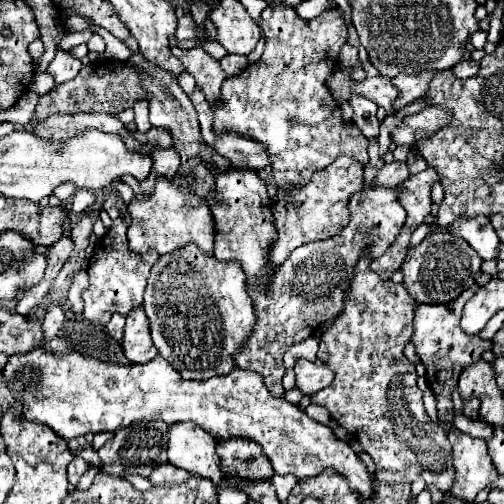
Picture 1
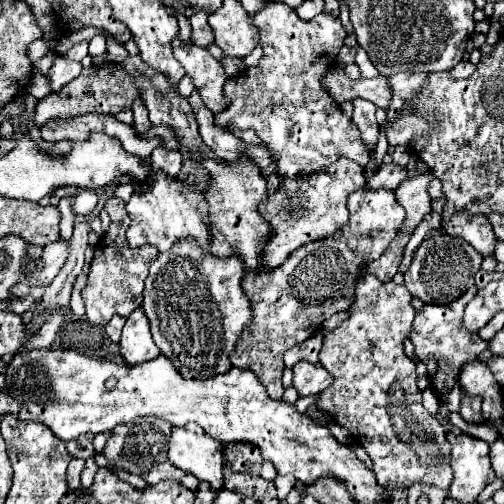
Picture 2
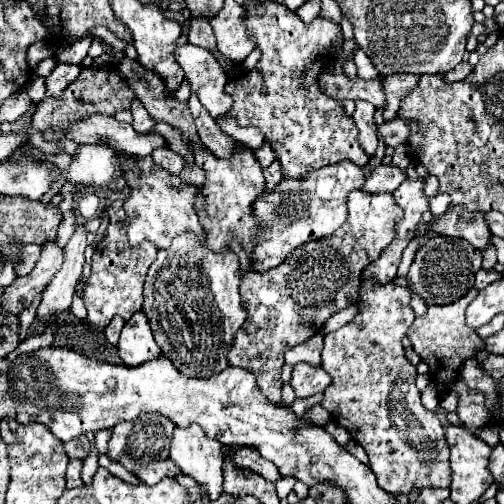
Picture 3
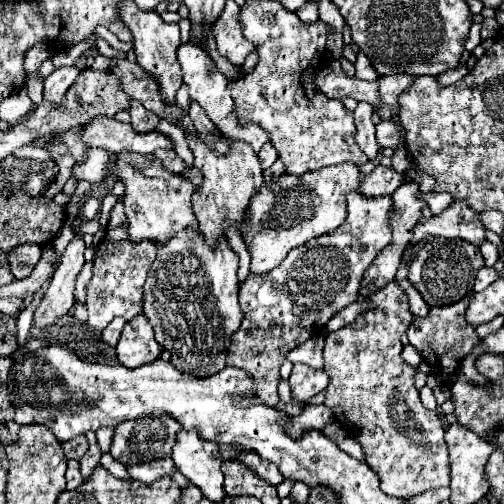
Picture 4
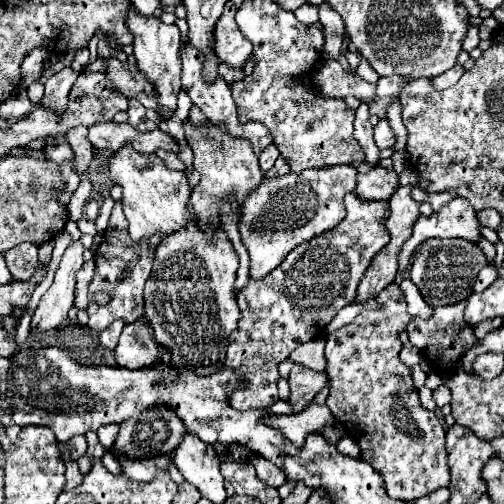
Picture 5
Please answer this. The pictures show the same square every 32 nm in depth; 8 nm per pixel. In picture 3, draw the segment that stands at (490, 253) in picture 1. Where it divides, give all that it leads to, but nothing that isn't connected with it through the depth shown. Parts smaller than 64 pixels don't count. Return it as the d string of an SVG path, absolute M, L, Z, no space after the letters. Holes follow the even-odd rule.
M448 212L448 216L440 216L434 226L428 224L428 230L452 238L464 238L478 250L486 250L486 246L492 244L492 232L480 212Z

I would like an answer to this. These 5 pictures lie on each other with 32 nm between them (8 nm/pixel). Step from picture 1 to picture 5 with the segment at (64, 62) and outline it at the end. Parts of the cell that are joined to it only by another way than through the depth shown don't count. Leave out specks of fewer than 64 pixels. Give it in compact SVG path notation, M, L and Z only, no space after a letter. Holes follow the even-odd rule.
M62 68L60 72L52 74L44 82L46 90L44 90L42 104L50 106L56 112L62 112L66 108L66 104L68 104L68 92L70 92L72 84L76 82L76 76L78 76L78 72L72 70L72 68Z

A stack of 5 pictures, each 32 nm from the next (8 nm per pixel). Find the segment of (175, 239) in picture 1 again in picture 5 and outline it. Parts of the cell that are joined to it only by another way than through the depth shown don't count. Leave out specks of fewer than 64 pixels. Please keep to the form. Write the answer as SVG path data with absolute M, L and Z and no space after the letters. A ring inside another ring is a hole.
M122 148L120 152L112 154L108 162L108 176L124 188L120 202L124 206L124 214L130 224L128 232L134 242L154 234L166 238L194 220L194 216L188 212L192 186L186 174L168 170L156 154L144 156L140 152L132 152L132 148Z

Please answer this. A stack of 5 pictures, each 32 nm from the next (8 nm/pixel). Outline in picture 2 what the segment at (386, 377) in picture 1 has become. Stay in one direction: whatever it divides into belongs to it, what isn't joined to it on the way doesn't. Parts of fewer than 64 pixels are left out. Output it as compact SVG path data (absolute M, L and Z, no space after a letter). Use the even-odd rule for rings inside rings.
M362 266L354 284L354 302L348 308L348 318L340 322L338 328L324 334L320 364L334 376L334 382L318 394L316 404L324 408L336 424L344 426L368 452L380 486L410 486L420 480L424 484L434 484L448 490L452 484L450 444L442 424L422 406L422 392L416 386L416 364L404 354L404 340L410 338L412 320L414 308L410 292L392 280L380 282L378 276L368 274L366 266Z

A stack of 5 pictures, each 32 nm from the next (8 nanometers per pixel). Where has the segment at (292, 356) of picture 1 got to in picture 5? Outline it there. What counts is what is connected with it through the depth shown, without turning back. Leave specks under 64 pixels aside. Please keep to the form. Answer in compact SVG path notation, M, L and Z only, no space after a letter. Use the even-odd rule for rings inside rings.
M314 338L306 344L300 344L300 348L296 348L288 360L296 362L296 364L302 364L310 370L316 370L316 372L322 372L324 370L324 338Z

